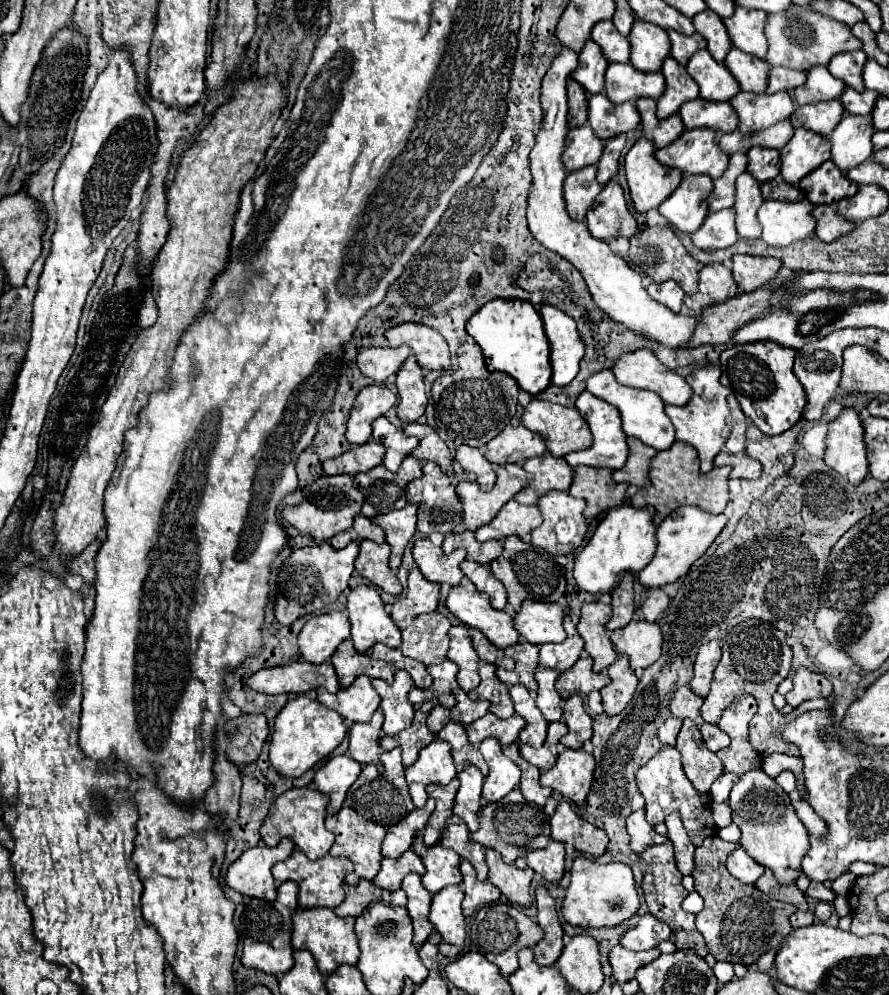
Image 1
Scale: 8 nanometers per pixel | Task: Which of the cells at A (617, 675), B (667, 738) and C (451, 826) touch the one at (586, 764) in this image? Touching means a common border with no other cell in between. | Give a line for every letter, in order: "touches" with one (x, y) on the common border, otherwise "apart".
A: apart
B: apart
C: apart

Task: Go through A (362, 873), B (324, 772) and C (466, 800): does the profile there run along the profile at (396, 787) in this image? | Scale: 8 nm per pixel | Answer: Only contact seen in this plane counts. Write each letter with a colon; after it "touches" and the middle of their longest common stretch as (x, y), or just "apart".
A: touches (364, 817)
B: touches (351, 785)
C: apart

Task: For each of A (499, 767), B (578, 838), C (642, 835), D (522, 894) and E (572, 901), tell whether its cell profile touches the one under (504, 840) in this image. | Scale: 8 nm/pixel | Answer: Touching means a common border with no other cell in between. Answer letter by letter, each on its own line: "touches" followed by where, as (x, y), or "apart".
A: touches (501, 798)
B: touches (549, 827)
C: apart
D: touches (500, 855)
E: apart

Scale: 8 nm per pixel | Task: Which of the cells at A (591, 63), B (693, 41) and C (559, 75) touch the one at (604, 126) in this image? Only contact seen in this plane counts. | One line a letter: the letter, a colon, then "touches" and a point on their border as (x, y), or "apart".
A: touches (595, 93)
B: apart
C: apart

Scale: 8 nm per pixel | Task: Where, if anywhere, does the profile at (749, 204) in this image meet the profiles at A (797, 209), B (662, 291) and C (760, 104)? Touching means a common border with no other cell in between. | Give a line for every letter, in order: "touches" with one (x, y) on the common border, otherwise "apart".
A: touches (757, 212)
B: apart
C: apart

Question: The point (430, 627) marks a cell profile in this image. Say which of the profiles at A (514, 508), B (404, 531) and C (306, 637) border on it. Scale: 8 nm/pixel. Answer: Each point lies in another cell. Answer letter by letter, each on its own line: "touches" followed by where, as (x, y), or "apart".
A: apart
B: apart
C: apart

